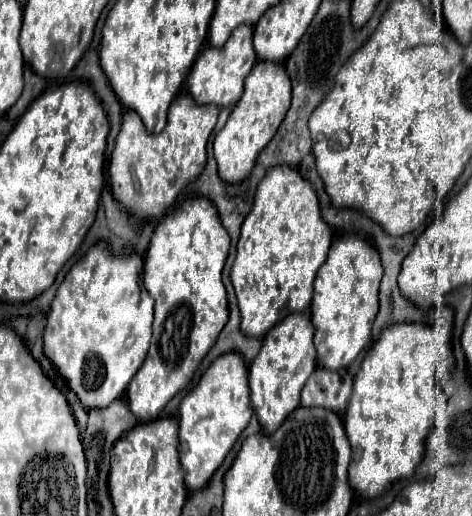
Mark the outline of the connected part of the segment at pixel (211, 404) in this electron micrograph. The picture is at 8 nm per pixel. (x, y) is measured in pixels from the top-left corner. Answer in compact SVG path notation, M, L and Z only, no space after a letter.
M223 353L203 371L197 387L193 387L179 405L179 455L185 485L191 491L209 483L215 469L249 425L251 415L253 405L247 389L247 365L241 353Z

